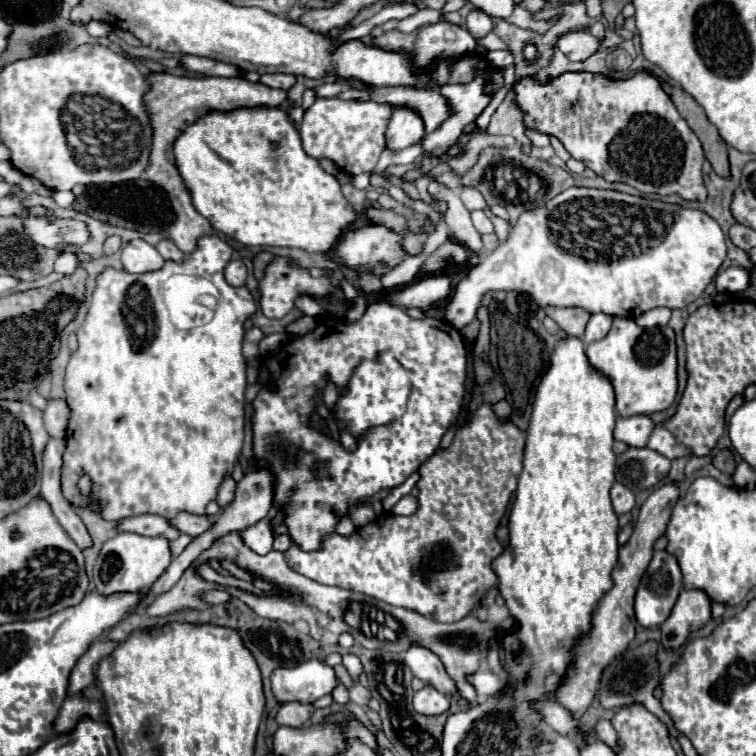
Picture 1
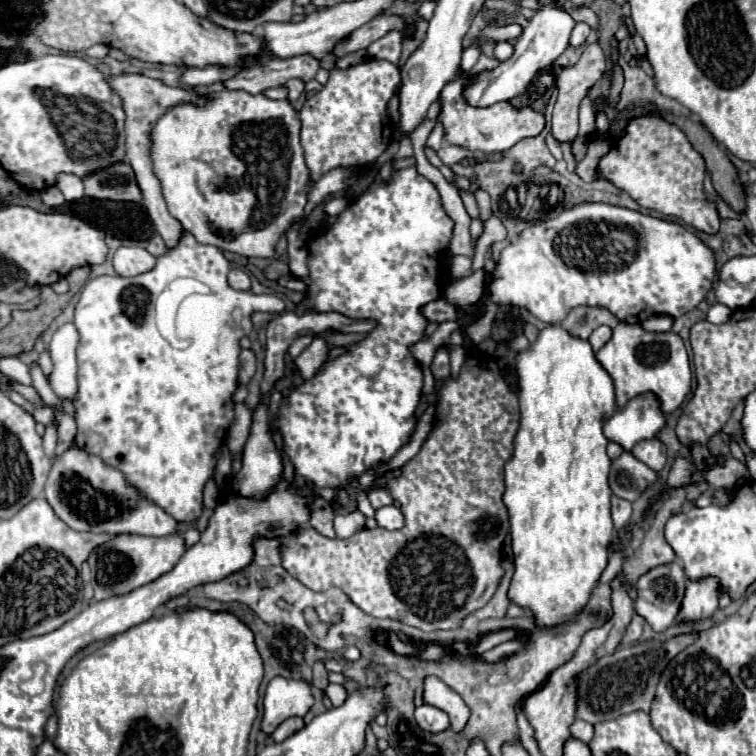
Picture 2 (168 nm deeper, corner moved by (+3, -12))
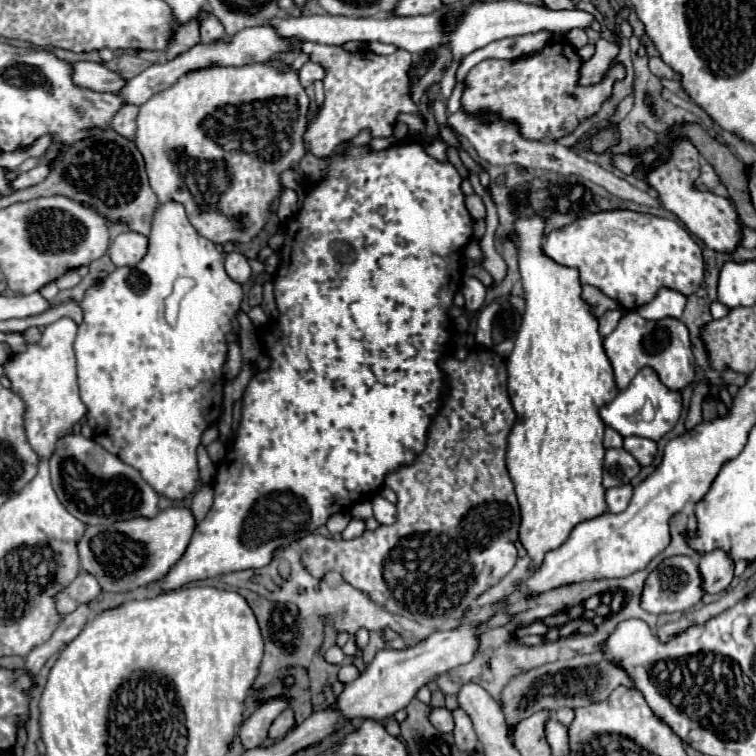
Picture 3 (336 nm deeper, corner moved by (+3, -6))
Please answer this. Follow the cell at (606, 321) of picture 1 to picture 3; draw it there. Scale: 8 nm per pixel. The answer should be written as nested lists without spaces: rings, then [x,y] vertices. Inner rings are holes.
[[[607,310],[601,318],[599,318],[599,334],[605,338],[609,336],[615,328],[617,328],[617,322],[621,318],[621,312],[619,310]]]

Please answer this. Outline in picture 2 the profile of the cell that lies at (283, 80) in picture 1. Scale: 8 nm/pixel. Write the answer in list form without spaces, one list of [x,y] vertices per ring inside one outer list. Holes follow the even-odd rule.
[[[297,78],[289,80],[285,86],[289,88],[289,100],[291,100],[291,102],[295,102],[295,100],[303,94],[303,90],[305,90],[305,82],[303,82],[303,80],[297,80]]]

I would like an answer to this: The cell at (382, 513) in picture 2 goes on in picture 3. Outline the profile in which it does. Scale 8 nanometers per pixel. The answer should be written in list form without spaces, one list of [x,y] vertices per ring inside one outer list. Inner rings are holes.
[[[375,496],[371,502],[373,502],[373,516],[379,524],[393,524],[397,520],[397,508],[389,500]]]

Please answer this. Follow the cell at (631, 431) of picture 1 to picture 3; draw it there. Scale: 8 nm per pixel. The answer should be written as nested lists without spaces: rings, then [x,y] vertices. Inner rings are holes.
[[[649,368],[639,370],[639,374],[633,378],[633,382],[627,386],[627,390],[619,392],[617,398],[601,408],[601,418],[603,422],[617,430],[621,436],[641,436],[641,438],[651,438],[659,440],[667,432],[671,432],[681,416],[681,394],[667,390],[657,374]]]

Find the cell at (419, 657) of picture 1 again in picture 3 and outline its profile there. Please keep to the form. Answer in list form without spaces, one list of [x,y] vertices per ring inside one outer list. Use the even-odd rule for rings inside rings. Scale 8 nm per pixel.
[[[459,706],[453,710],[453,720],[455,720],[455,744],[465,750],[467,754],[473,754],[477,748],[477,734],[473,730],[473,722],[471,718],[465,714],[465,710],[461,710]]]

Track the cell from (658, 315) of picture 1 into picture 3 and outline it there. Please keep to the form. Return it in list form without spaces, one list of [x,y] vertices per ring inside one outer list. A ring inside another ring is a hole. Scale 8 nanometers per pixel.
[[[659,290],[657,298],[645,306],[641,306],[637,312],[645,320],[661,320],[661,318],[679,318],[685,308],[685,296],[675,290]]]

